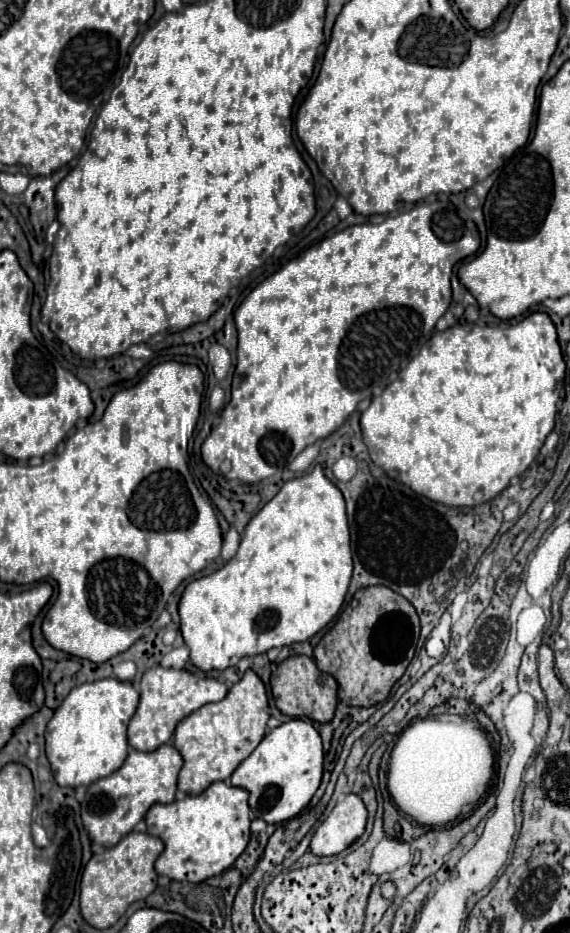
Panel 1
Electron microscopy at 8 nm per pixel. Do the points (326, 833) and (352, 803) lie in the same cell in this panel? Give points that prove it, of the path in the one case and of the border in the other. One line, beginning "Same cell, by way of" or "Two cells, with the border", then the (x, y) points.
Same cell, by way of (334, 815)

